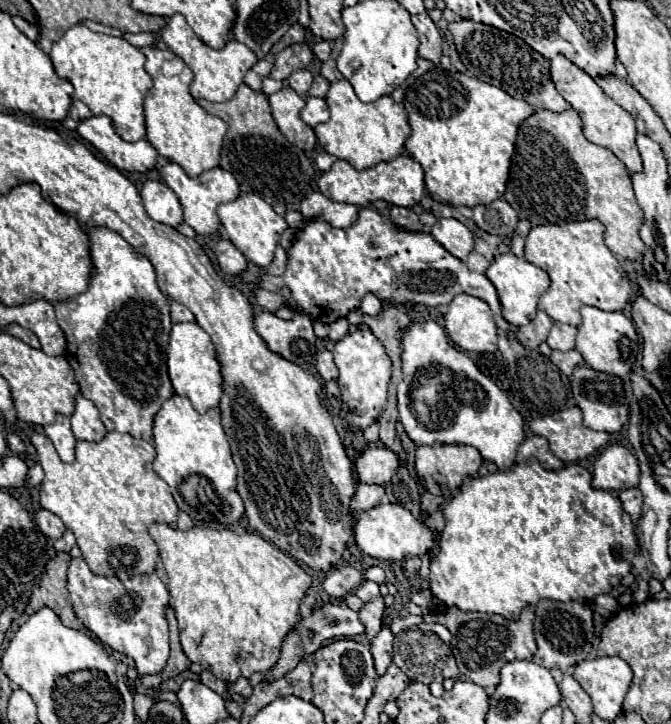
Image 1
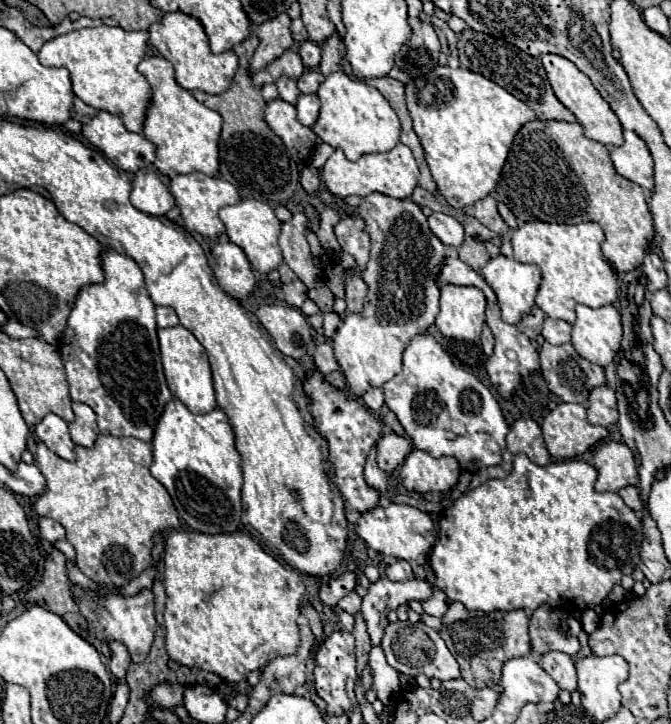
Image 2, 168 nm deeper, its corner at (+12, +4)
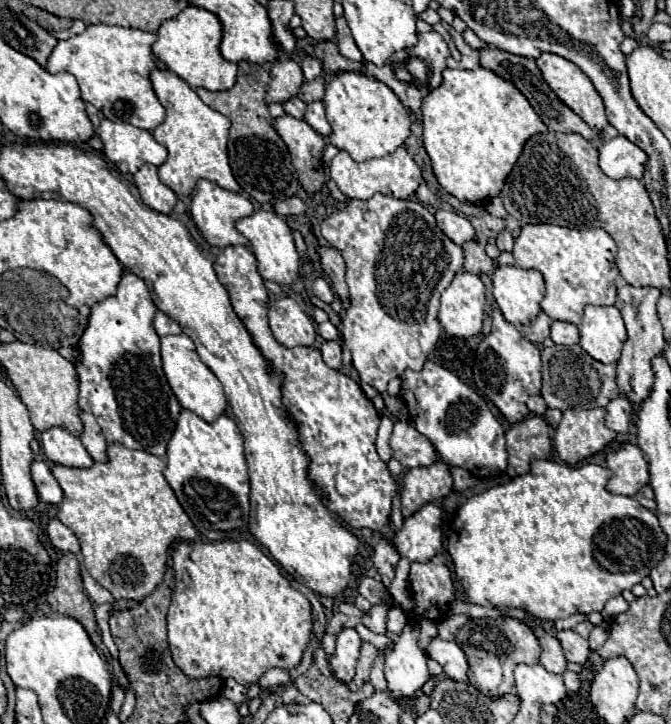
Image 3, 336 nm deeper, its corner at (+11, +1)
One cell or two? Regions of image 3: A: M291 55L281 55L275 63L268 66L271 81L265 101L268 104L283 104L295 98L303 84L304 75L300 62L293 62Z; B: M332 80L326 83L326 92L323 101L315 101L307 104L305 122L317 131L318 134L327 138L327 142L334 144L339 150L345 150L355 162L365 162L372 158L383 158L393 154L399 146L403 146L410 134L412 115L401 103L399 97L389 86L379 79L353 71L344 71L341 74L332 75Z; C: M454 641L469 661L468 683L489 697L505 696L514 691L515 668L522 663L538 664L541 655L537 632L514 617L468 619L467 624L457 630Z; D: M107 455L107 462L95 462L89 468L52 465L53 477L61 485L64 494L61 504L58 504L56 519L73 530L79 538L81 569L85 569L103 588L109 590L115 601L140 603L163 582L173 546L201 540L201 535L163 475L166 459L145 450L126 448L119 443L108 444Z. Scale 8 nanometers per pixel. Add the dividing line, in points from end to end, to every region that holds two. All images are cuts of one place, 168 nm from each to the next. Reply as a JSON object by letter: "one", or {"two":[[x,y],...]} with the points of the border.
{"A":"one","B":{"two":[[323,101],[325,117],[331,129],[327,137]]},"C":"one","D":"one"}

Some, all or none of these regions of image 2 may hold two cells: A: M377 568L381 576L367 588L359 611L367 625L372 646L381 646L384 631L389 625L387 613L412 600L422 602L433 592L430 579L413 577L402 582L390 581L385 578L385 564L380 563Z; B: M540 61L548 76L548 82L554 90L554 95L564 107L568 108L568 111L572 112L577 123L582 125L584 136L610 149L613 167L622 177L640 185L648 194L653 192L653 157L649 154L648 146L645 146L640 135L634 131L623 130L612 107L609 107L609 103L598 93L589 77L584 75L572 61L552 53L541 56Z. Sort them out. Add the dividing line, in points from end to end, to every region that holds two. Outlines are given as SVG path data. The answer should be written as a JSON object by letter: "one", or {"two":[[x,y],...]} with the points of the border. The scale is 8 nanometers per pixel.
{"A":"one","B":{"two":[[623,130],[623,142],[619,146],[613,146],[610,149]]}}

